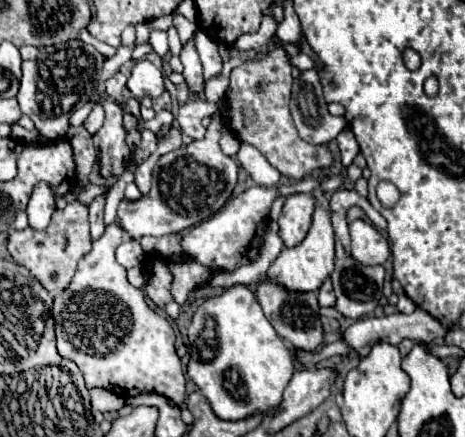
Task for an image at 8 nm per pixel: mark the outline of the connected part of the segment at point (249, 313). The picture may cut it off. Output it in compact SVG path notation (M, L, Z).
M232 285L220 295L206 297L188 327L188 341L188 375L220 419L238 421L254 411L276 413L282 391L294 373L294 359L262 313L254 291L246 285Z

